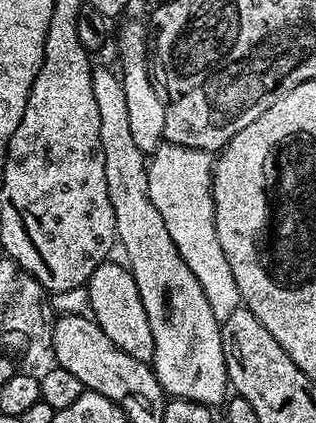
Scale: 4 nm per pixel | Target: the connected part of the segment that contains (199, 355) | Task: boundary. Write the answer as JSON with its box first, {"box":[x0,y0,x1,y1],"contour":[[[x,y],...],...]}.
{"box":[92,67,228,406],"contour":[[[95,67],[92,71],[92,94],[100,110],[100,144],[104,150],[104,179],[108,182],[108,198],[112,198],[112,210],[116,214],[117,243],[126,251],[124,257],[130,272],[136,278],[136,290],[140,290],[140,302],[144,302],[144,314],[148,314],[148,326],[152,326],[154,359],[152,367],[167,397],[175,400],[191,400],[207,406],[221,405],[228,396],[226,359],[222,349],[222,326],[208,306],[208,298],[196,282],[196,274],[188,270],[188,262],[180,256],[168,226],[164,226],[162,211],[154,204],[152,172],[146,169],[147,153],[136,146],[128,122],[128,106],[124,103],[124,86],[121,75],[108,68]]]}

